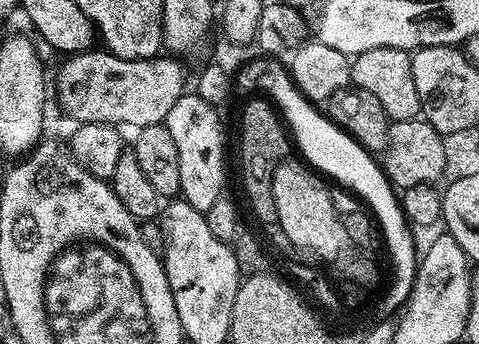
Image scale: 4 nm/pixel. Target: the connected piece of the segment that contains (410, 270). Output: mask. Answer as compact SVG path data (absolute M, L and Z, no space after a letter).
M257 54L254 60L249 60L238 72L235 72L235 88L246 94L256 93L256 88L262 88L264 95L279 109L292 139L297 139L301 147L300 155L318 173L324 174L330 181L338 180L342 189L348 190L354 197L365 199L364 207L371 213L376 227L379 229L379 236L385 239L385 248L393 259L393 285L385 296L383 308L385 313L391 314L395 308L400 309L408 300L413 289L413 280L417 277L417 266L419 261L416 258L415 244L413 242L413 229L405 218L405 211L401 208L401 201L398 193L385 175L382 165L377 164L372 155L366 152L362 144L356 144L350 136L337 127L324 111L321 112L316 103L300 92L297 83L289 75L288 67L280 64L280 59L269 54Z

